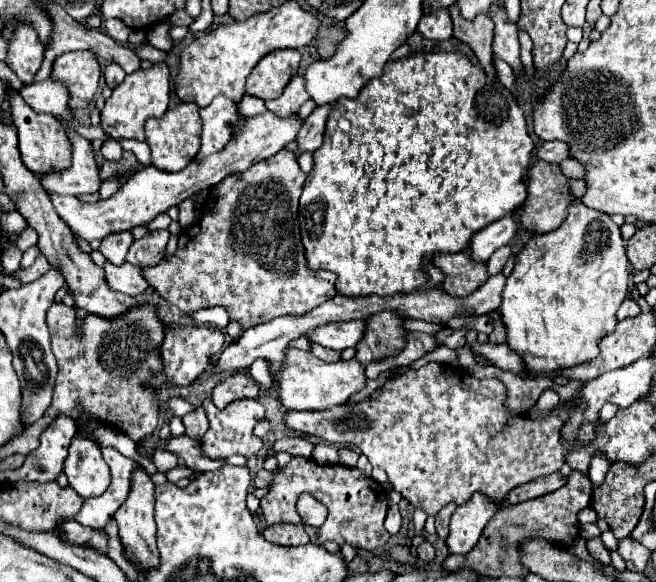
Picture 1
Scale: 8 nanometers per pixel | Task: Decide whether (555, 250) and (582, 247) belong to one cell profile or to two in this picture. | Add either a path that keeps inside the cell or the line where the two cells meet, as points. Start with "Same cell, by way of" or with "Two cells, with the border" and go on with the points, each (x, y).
Same cell, by way of (568, 249)

